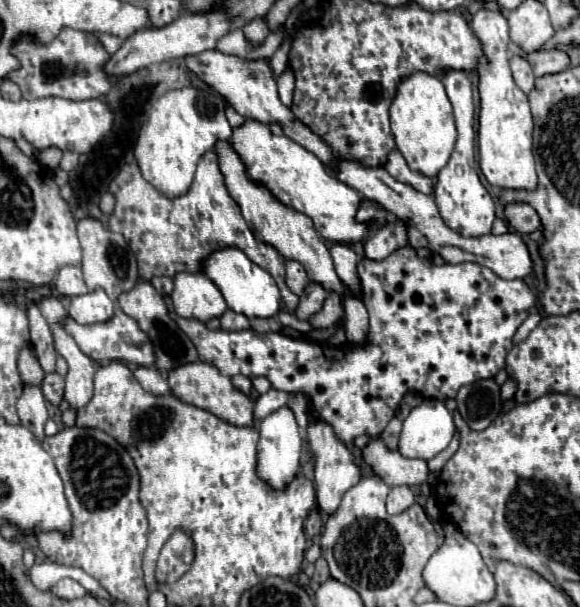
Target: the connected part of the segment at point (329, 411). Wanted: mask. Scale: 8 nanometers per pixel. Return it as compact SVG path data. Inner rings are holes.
M411 245L393 251L381 261L363 257L359 259L357 269L363 287L363 301L369 314L369 333L365 343L341 345L339 350L330 346L325 349L319 343L297 341L283 333L257 333L253 329L209 331L201 321L175 315L171 297L163 297L169 315L195 343L201 361L215 365L227 377L237 373L245 377L267 377L271 387L279 391L307 395L311 399L311 415L315 415L315 419L323 419L323 423L331 423L331 427L335 427L335 435L339 435L339 439L347 445L351 445L351 441L359 435L381 435L385 425L393 419L399 401L409 391L445 401L447 397L455 397L459 387L467 383L495 377L501 369L505 369L505 355L513 347L513 335L527 319L529 309L535 305L535 295L523 279L505 281L491 269L477 263L435 265L427 257L417 257L415 247Z

